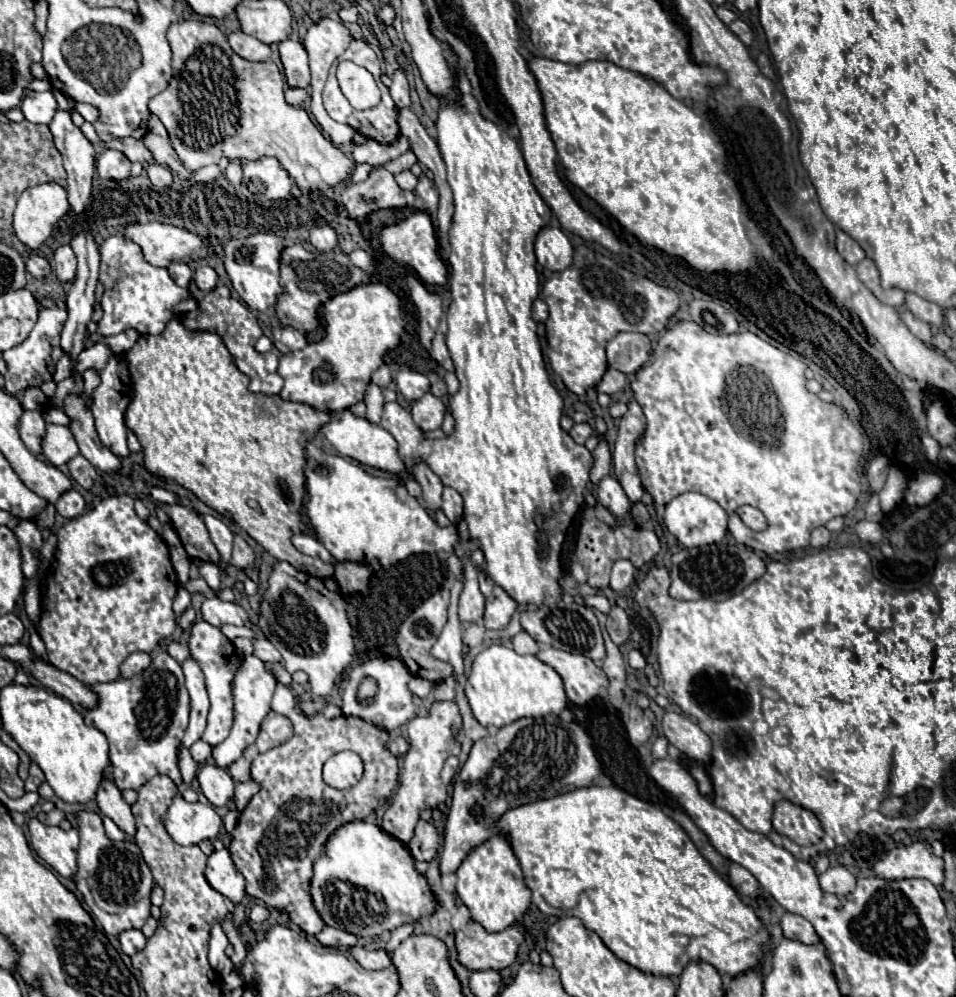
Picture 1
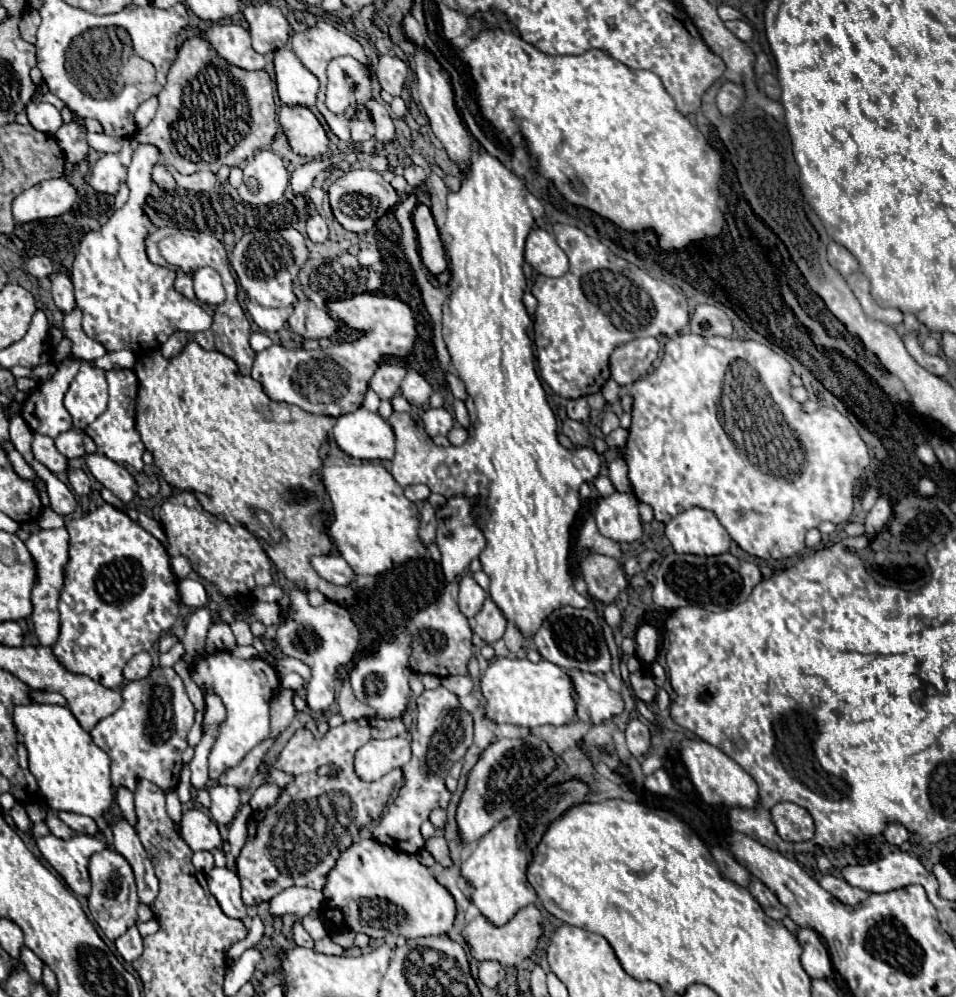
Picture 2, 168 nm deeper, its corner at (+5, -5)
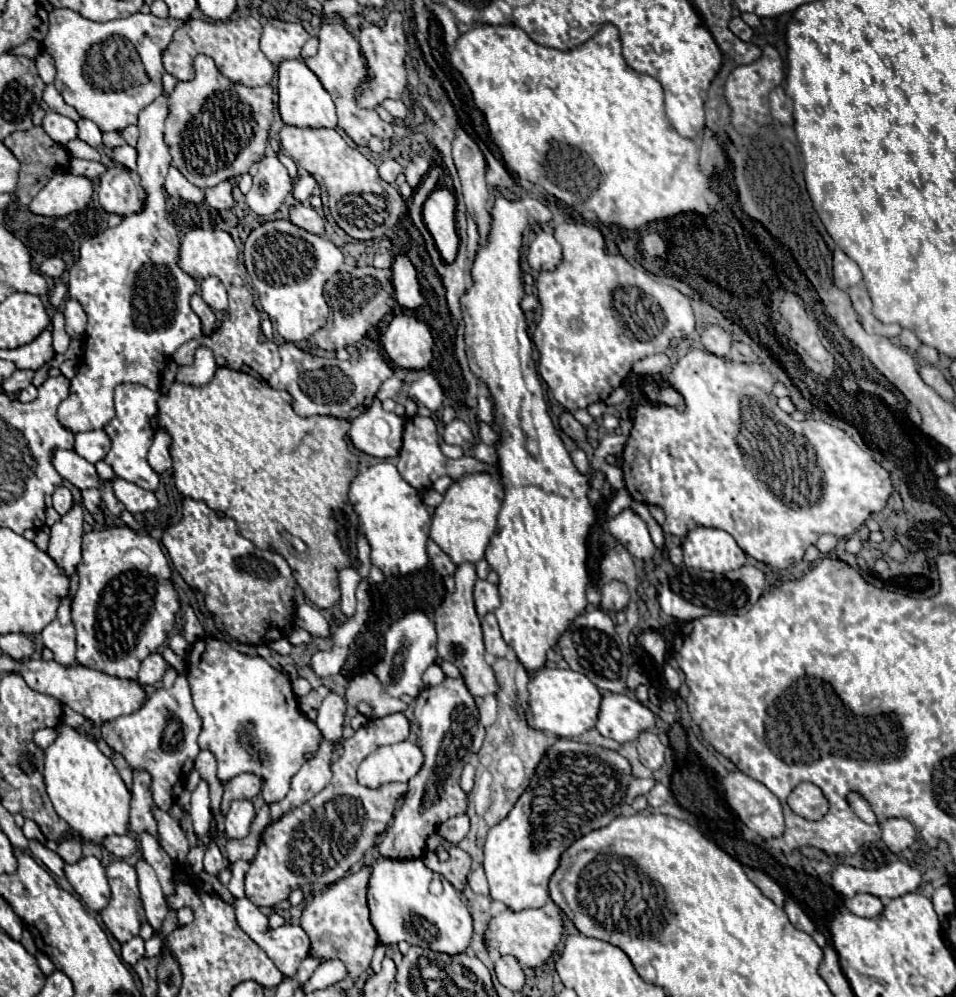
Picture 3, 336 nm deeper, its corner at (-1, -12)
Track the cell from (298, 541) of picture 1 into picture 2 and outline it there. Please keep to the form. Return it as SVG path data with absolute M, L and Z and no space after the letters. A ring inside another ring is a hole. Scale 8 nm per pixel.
M329 554L329 556L313 556L311 558L313 568L319 572L321 578L325 578L331 584L337 586L347 586L355 580L353 568L339 556L339 554Z

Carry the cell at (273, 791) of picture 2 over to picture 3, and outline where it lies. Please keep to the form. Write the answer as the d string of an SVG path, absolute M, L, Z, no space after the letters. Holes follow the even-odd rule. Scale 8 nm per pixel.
M199 639L193 643L189 653L189 671L187 681L191 687L193 703L203 719L203 729L199 735L199 747L207 749L217 759L217 779L221 783L227 783L229 779L241 775L241 773L255 773L261 779L265 779L265 787L271 791L271 797L263 795L263 801L267 805L279 803L287 791L293 775L301 769L305 763L305 755L319 749L321 743L321 731L313 721L309 721L301 711L297 697L291 689L289 677L271 667L263 657L259 655L241 655L237 653L227 641L223 639Z

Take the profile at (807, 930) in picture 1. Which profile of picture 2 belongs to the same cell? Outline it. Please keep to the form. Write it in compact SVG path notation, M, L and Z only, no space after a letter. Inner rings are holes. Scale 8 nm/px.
M801 928L797 932L797 938L799 938L801 946L803 946L801 964L803 964L805 972L811 978L823 978L823 980L833 978L833 964L831 964L829 952L827 952L825 944L821 942L819 934L815 930Z

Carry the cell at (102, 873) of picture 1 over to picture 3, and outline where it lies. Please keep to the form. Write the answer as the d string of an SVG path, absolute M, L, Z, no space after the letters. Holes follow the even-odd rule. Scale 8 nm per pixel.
M111 861L107 865L107 881L111 887L111 899L101 911L101 919L113 937L119 943L125 943L139 935L139 927L145 919L133 865L125 861Z

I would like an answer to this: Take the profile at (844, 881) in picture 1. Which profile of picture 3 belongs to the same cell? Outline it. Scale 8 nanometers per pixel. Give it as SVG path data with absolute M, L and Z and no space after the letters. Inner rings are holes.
M867 893L855 895L851 899L843 899L843 903L851 913L855 913L859 917L875 917L883 911L881 899L875 897L875 895L867 895Z

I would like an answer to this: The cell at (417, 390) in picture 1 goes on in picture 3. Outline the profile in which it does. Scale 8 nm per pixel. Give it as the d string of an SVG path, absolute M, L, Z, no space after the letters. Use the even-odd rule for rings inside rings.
M421 371L421 373L423 375L409 385L409 397L417 405L427 407L429 411L437 411L443 403L443 389L431 373L427 373L427 371Z

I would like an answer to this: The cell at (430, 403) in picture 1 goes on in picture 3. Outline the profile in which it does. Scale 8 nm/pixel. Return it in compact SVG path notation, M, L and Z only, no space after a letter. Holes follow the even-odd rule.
M453 419L443 429L443 441L451 445L459 445L463 449L471 449L471 445L475 443L475 435L467 423L463 423L461 419Z

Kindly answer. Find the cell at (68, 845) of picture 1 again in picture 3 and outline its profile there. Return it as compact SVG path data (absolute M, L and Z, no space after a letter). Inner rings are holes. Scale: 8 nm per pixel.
M93 855L79 859L77 863L65 863L65 877L91 911L101 911L109 903L109 885L105 867Z

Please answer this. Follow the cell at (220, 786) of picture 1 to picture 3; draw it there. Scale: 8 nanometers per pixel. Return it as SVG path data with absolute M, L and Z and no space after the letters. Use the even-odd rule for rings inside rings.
M233 801L225 815L225 833L229 839L241 839L249 833L255 809L251 801Z

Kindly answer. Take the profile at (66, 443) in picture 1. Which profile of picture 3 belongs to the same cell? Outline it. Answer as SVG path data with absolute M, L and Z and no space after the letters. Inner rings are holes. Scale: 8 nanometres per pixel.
M103 429L75 435L75 453L89 463L101 461L107 455L109 447L111 447L111 441L107 441L107 435L103 433Z

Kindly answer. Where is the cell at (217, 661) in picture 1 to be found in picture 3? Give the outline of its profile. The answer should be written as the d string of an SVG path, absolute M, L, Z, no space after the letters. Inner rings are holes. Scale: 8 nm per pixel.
M201 779L197 789L193 791L193 797L191 797L191 819L193 819L197 837L203 837L209 831L209 817L211 817L209 783L205 779Z

